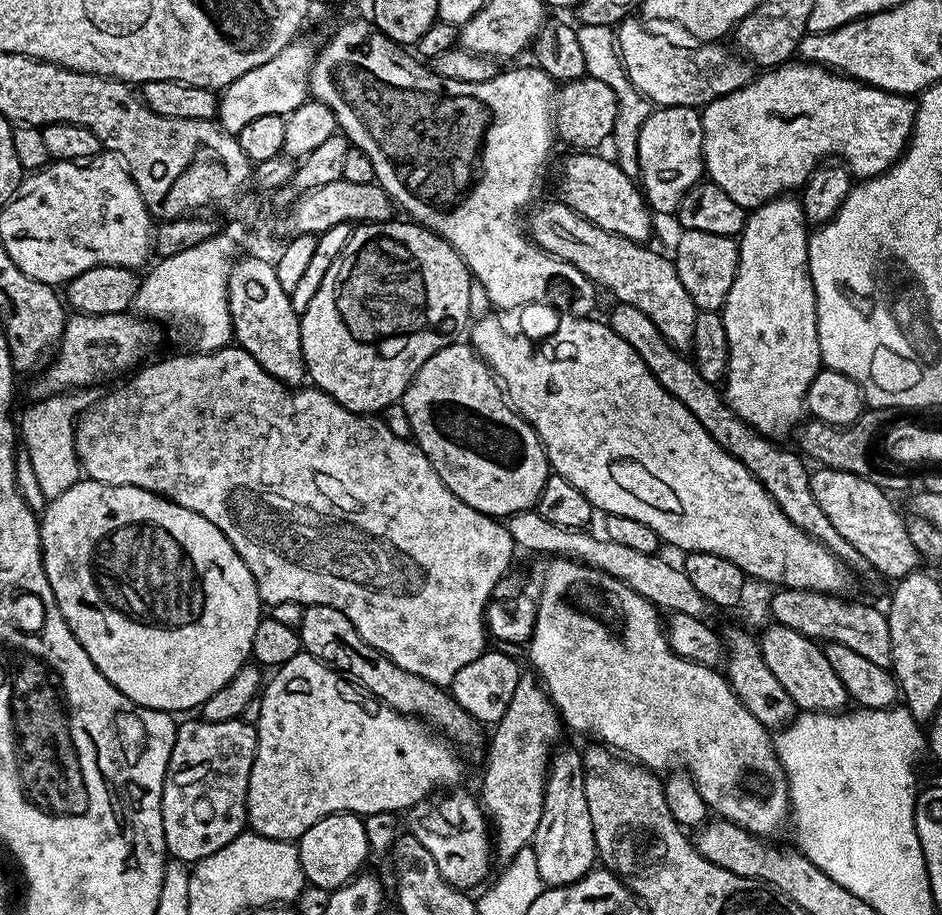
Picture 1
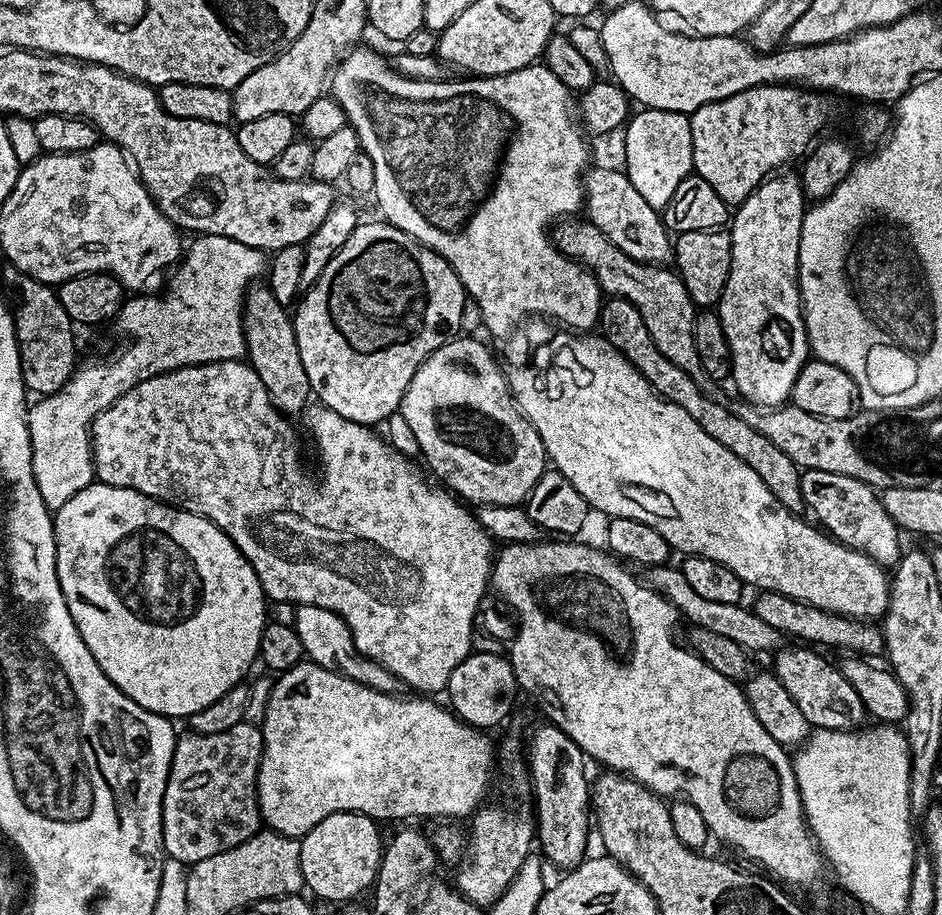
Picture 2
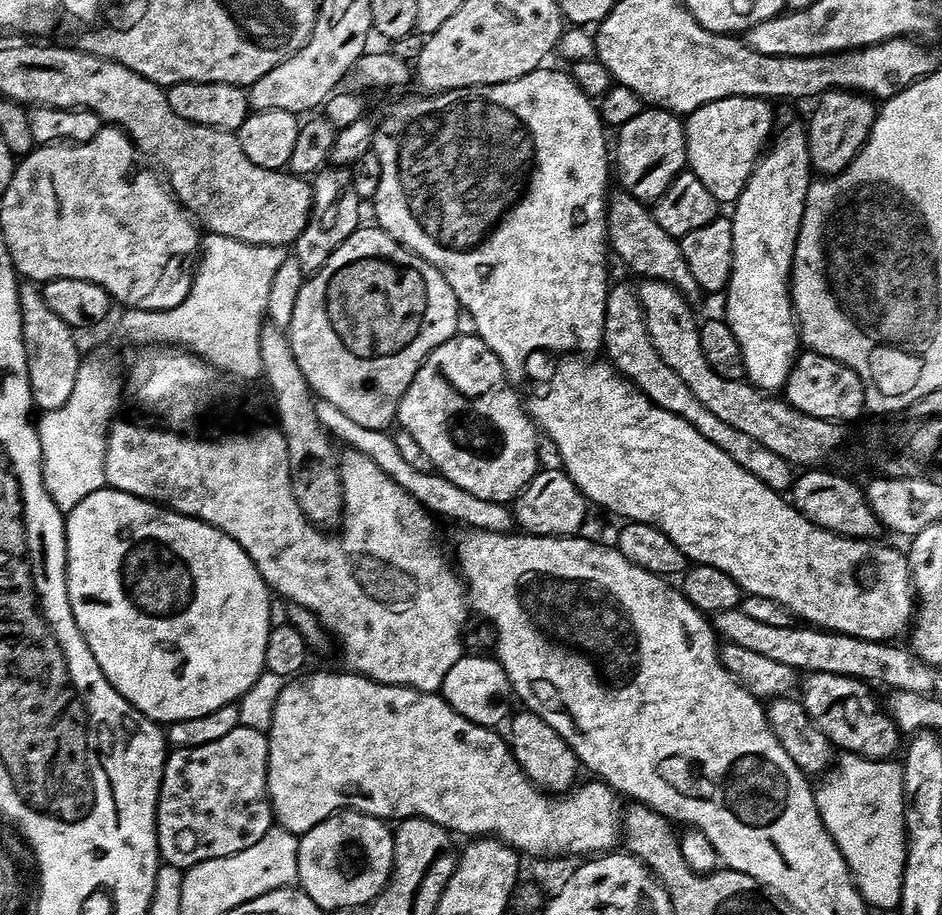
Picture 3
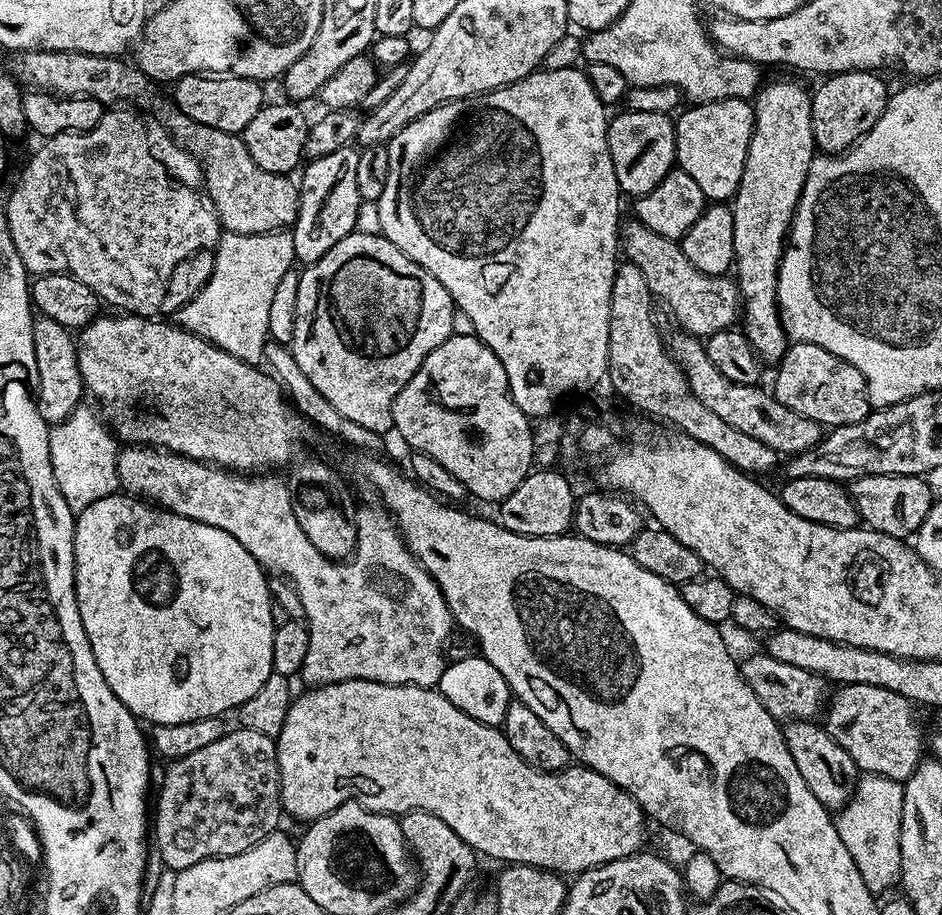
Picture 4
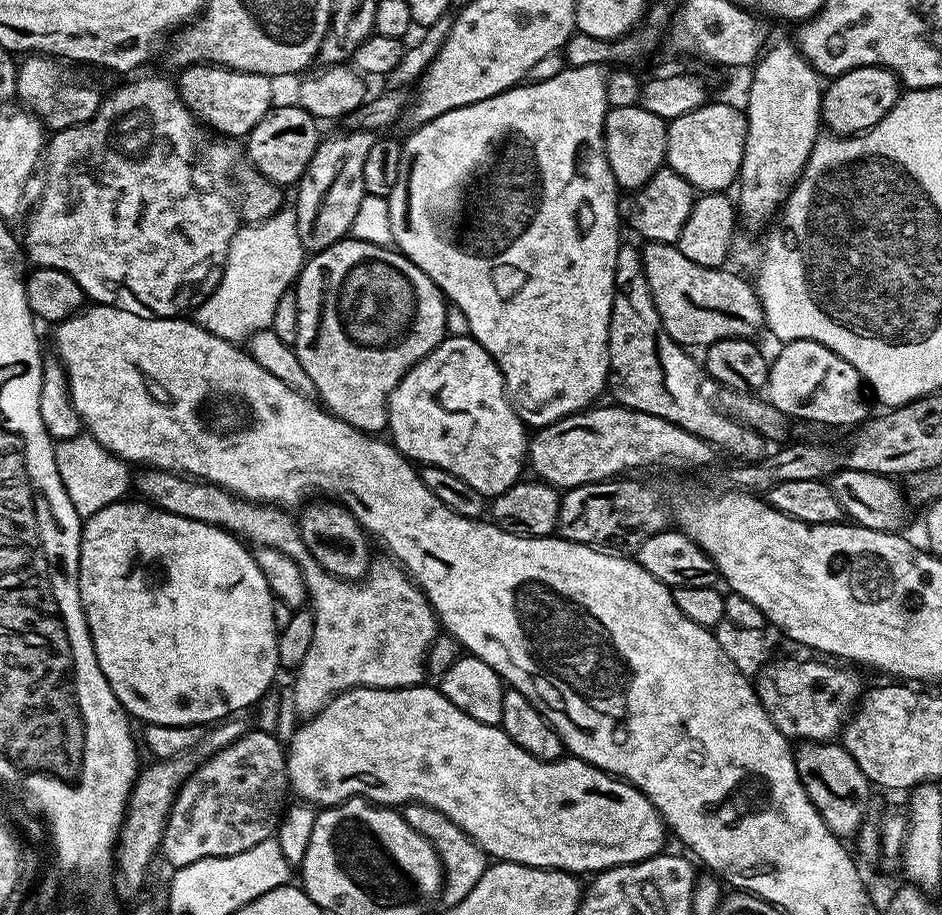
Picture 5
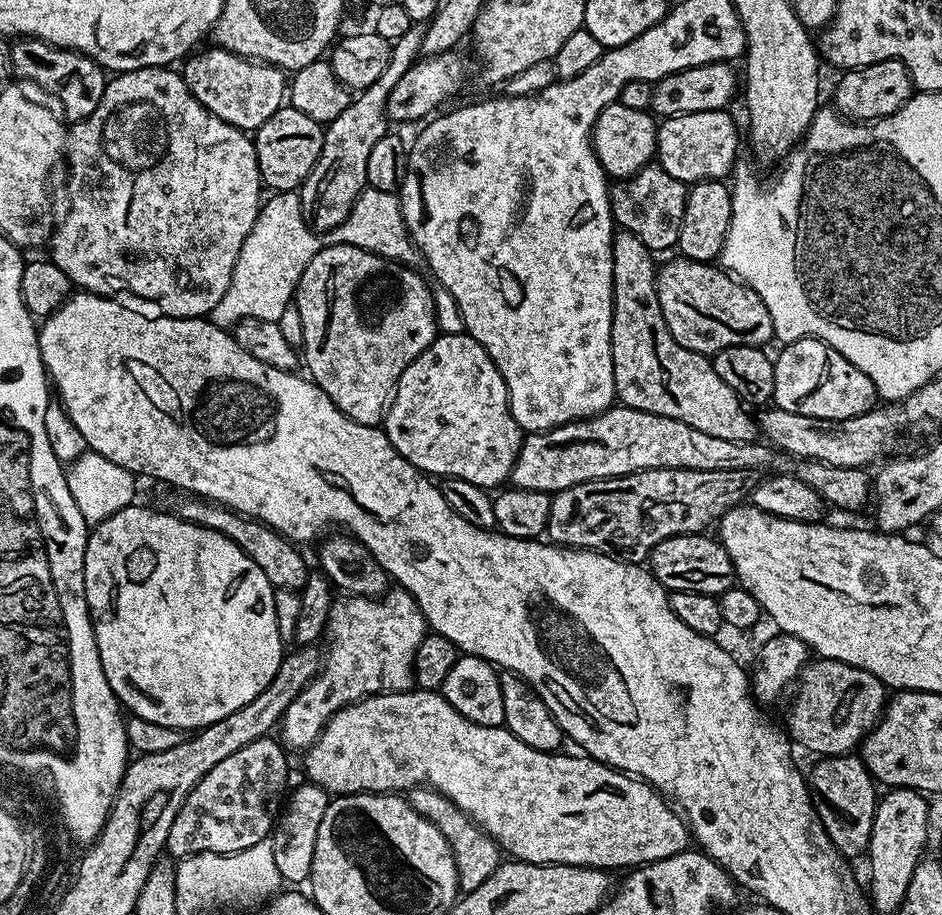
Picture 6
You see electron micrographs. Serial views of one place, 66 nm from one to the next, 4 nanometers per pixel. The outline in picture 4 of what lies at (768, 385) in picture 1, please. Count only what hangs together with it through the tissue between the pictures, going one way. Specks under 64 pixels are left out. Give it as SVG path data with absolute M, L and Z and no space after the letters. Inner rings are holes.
M792 80L765 83L754 97L756 121L746 154L746 166L735 196L730 201L734 214L734 276L742 297L742 331L754 346L756 355L765 365L772 366L784 357L790 347L790 337L784 331L780 305L776 303L776 276L780 273L780 259L784 257L790 236L792 219L800 201L812 160L818 154L814 130L810 122L812 98L809 89Z

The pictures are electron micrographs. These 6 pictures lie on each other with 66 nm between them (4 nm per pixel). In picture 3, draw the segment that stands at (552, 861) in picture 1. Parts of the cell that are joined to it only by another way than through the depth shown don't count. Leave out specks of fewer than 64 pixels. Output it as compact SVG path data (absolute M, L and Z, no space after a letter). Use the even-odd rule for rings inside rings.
M527 710L518 712L506 724L506 739L512 749L512 757L537 788L549 794L569 791L577 783L576 771L582 768L574 750L565 742L562 734L558 734L558 730L554 730L554 726L550 726L541 716Z

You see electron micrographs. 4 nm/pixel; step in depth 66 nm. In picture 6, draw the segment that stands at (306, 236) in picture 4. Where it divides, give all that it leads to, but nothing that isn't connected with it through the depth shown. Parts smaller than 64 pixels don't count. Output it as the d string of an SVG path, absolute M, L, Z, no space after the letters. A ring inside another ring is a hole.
M413 26L410 30L406 30L406 34L402 34L402 38L395 40L392 44L392 61L386 66L386 70L382 70L382 74L378 74L378 79L369 88L363 89L351 101L351 104L342 110L342 114L339 114L333 121L326 124L324 141L322 142L322 154L318 158L314 170L298 189L300 193L300 209L304 215L304 220L312 227L313 232L321 234L332 233L351 214L352 207L356 205L356 199L364 191L368 183L366 162L370 158L370 150L374 150L378 138L389 135L390 132L390 128L388 128L390 127L388 95L394 90L394 86L398 86L398 78L402 78L402 74L406 74L406 70L410 70L410 66L415 64L421 55L424 31L423 27Z

